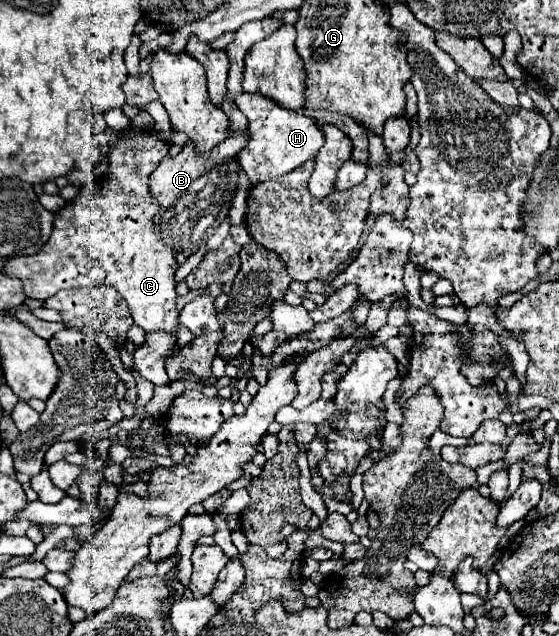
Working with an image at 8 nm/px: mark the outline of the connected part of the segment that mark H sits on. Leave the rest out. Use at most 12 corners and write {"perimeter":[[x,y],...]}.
{"perimeter":[[260,94],[240,164],[254,184],[280,178],[322,148],[320,126]]}

